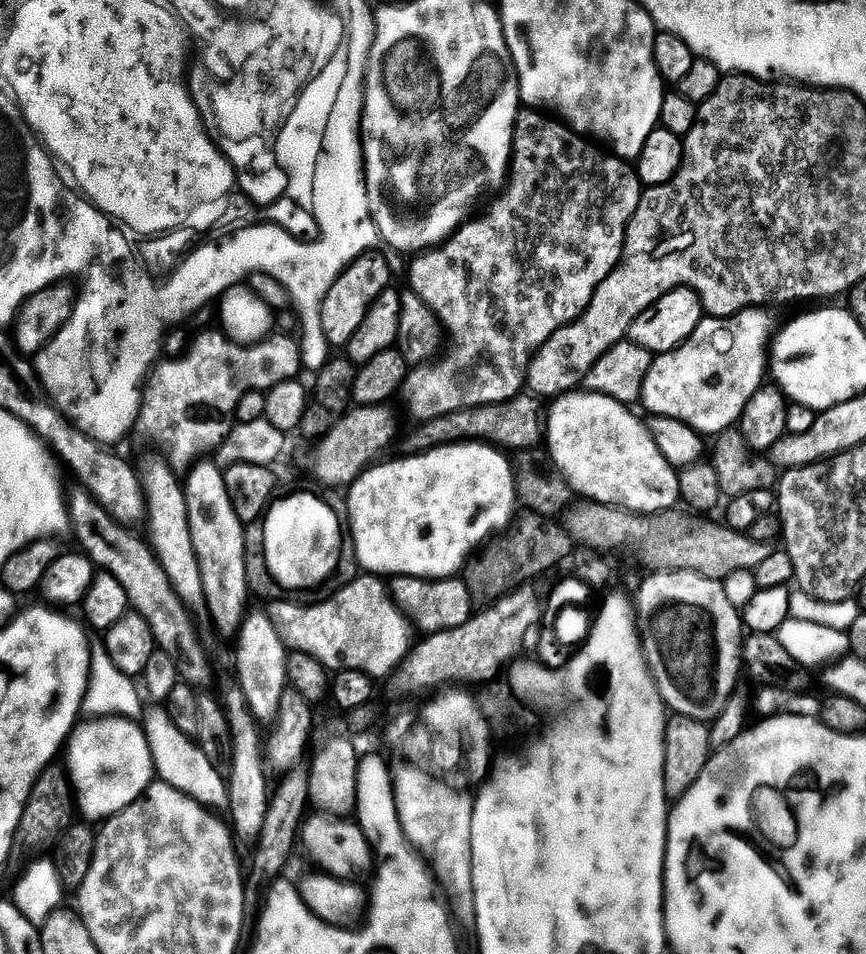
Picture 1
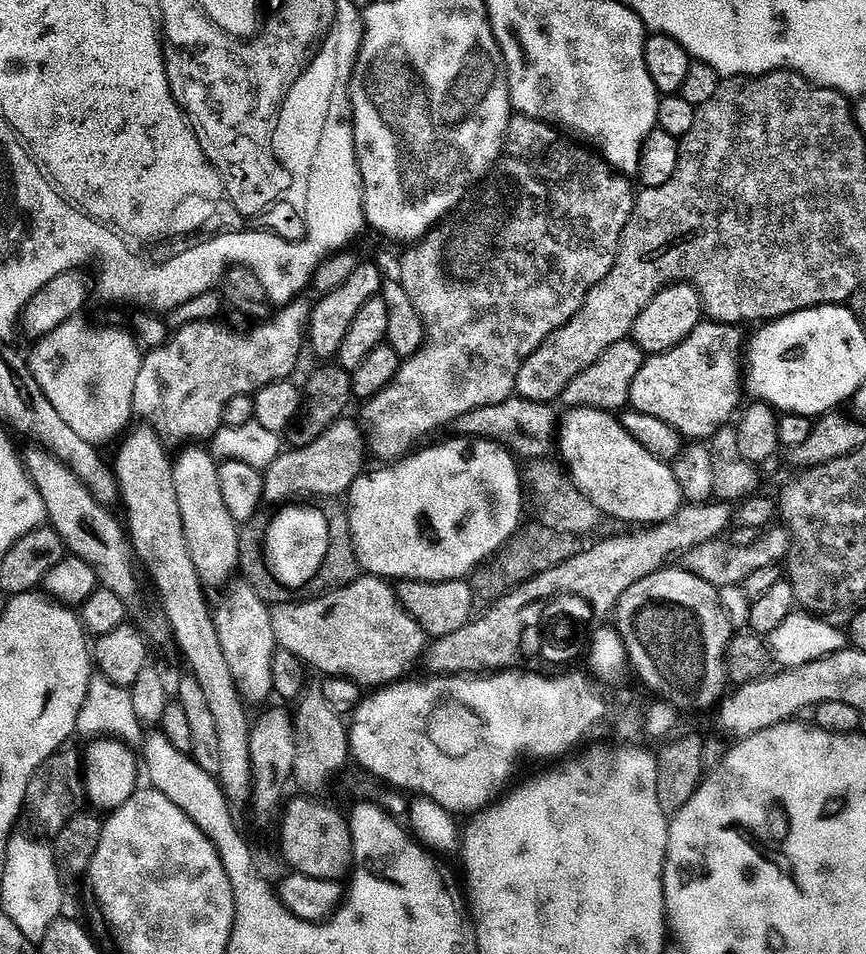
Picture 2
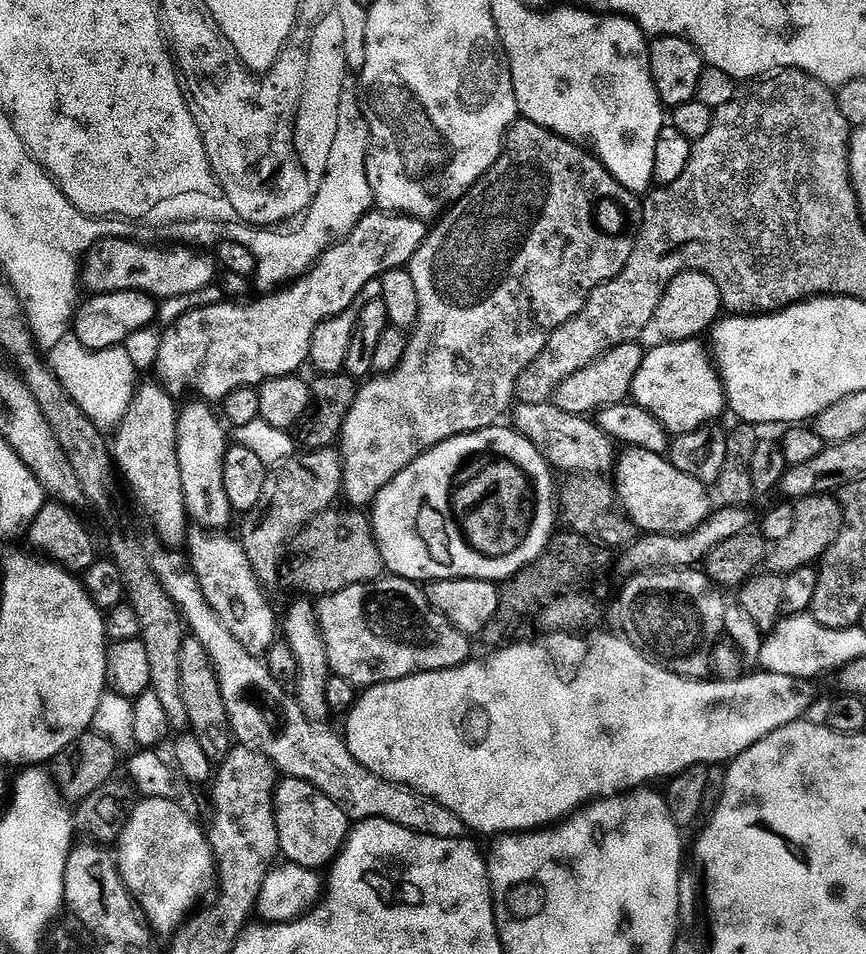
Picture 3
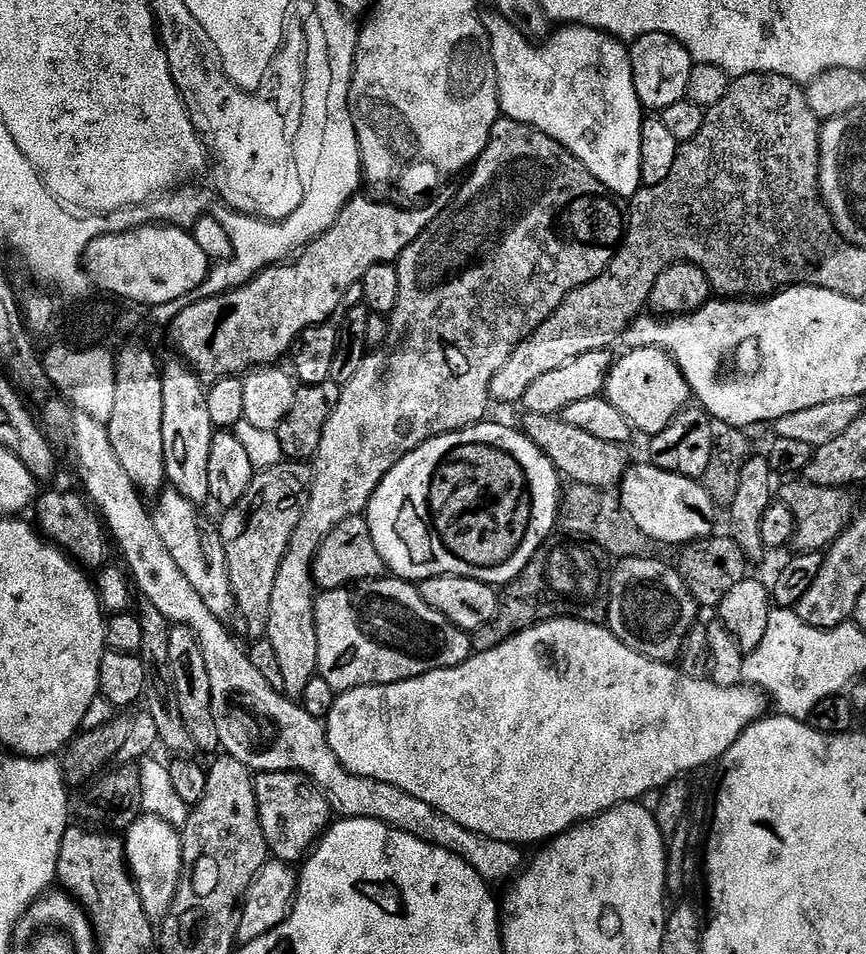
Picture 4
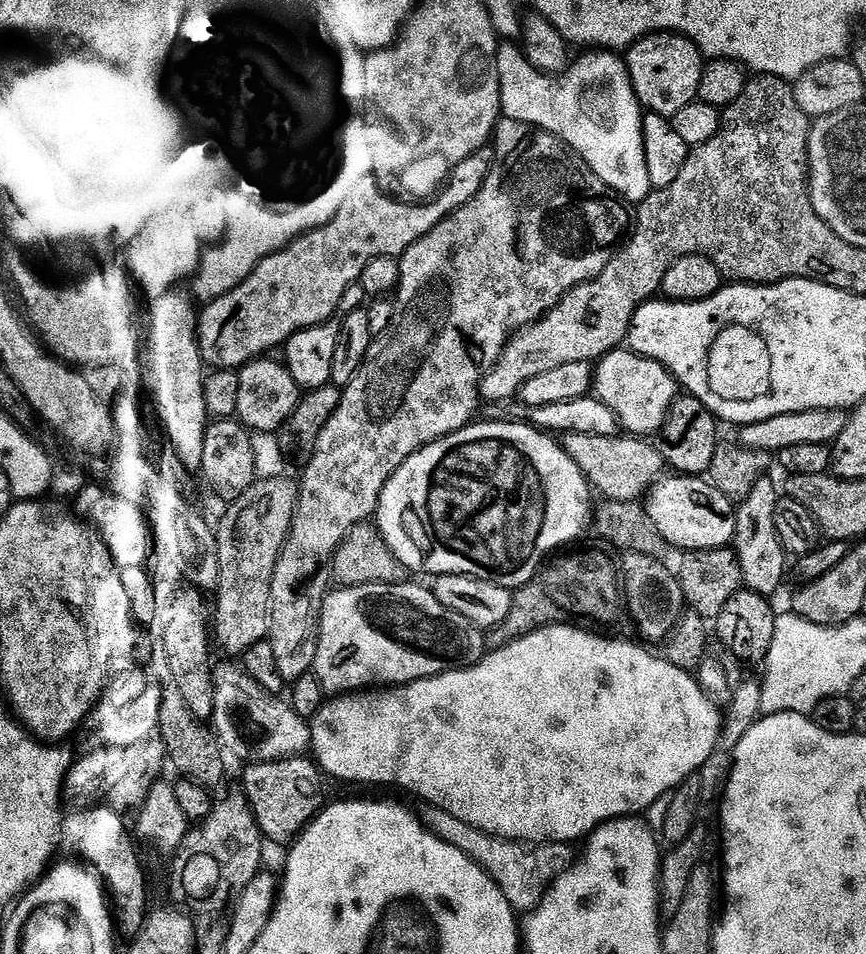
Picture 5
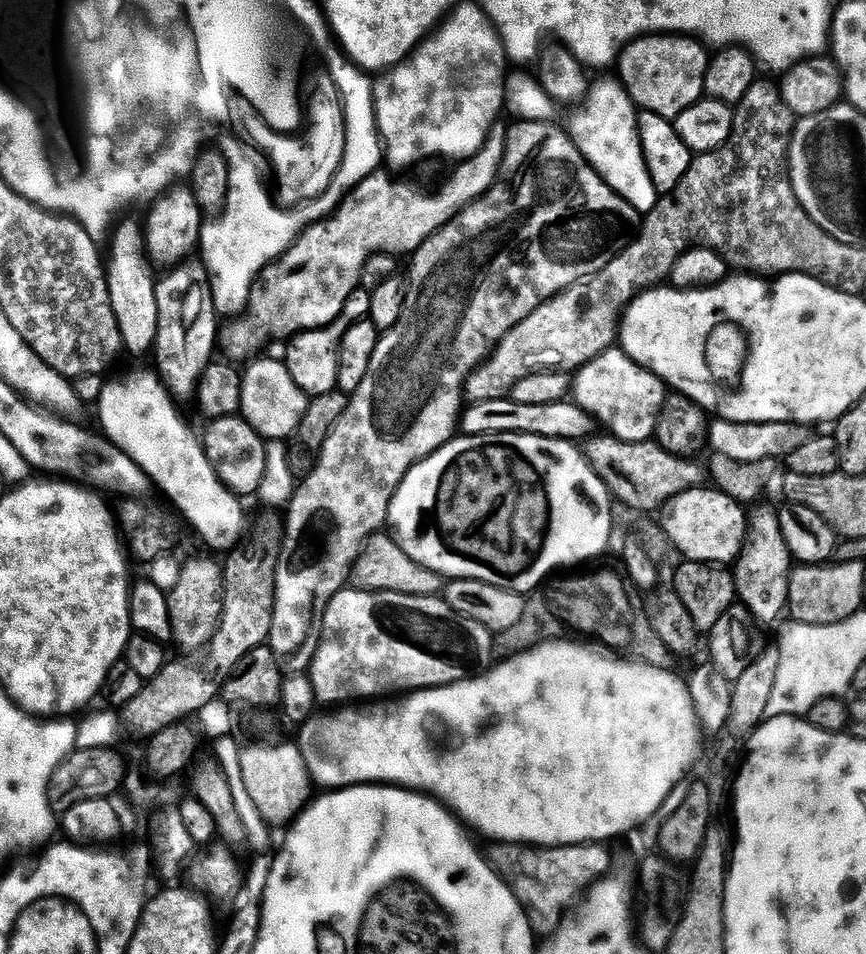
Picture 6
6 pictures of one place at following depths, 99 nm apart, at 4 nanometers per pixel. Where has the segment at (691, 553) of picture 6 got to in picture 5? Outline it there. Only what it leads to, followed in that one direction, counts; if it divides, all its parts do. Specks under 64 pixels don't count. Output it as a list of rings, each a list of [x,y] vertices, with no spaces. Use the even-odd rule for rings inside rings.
[[[672,478],[676,480],[668,480],[657,483],[651,489],[650,495],[646,500],[646,509],[648,516],[653,520],[656,527],[656,533],[671,544],[676,550],[681,550],[685,553],[714,551],[716,549],[727,549],[729,545],[736,539],[736,518],[731,511],[727,512],[725,501],[717,498],[715,495],[707,496],[700,489],[701,481],[696,478]]]

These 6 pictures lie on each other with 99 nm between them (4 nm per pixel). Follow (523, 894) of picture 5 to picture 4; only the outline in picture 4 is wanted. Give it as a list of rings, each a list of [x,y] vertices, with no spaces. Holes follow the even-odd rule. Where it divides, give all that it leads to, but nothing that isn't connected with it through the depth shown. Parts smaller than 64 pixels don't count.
[[[316,748],[316,756],[312,756],[312,760],[303,760],[300,757],[299,761],[303,773],[306,773],[312,783],[324,793],[328,805],[332,807],[337,817],[380,820],[399,832],[408,832],[411,836],[417,836],[419,840],[425,840],[428,844],[461,856],[486,882],[508,879],[511,881],[521,871],[521,849],[517,845],[491,840],[474,830],[466,830],[466,826],[458,826],[454,818],[442,814],[439,808],[422,802],[422,798],[414,798],[414,794],[406,794],[406,790],[398,790],[398,786],[350,774],[340,765],[338,758],[332,755],[332,752],[320,752],[320,748]]]

